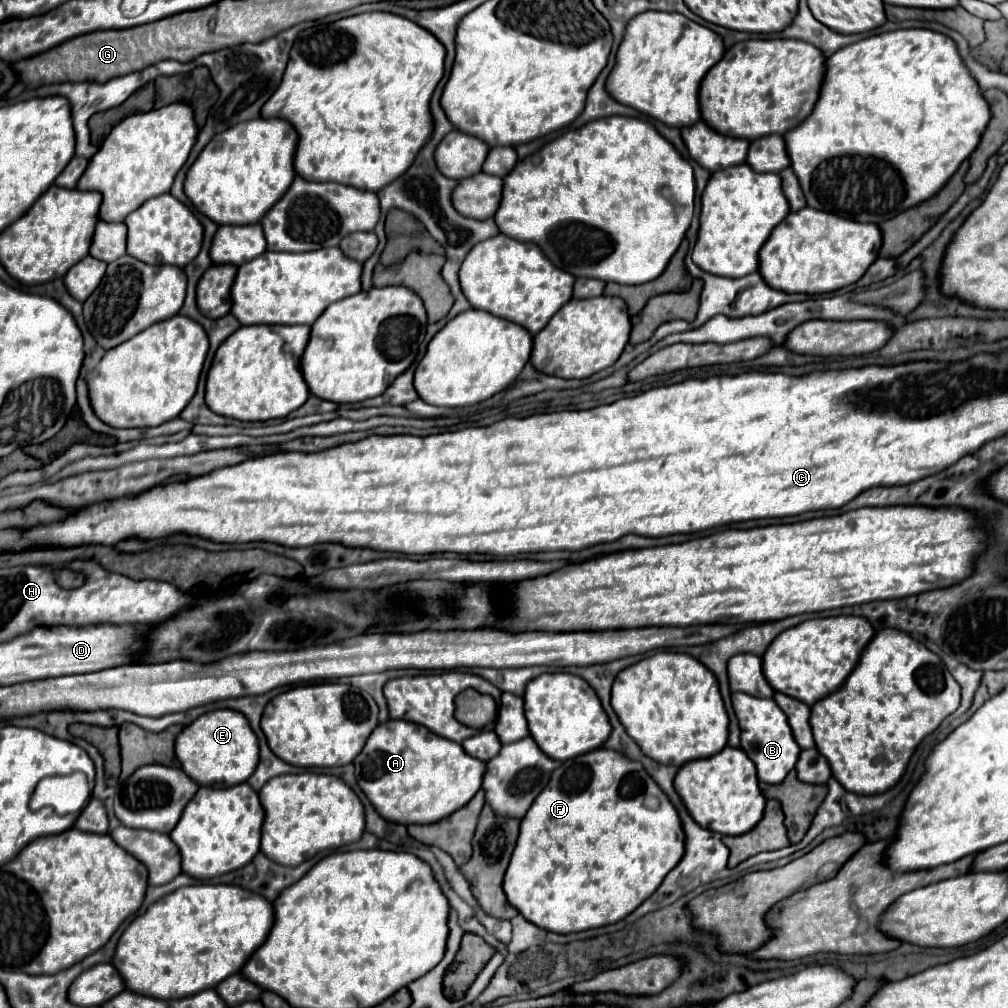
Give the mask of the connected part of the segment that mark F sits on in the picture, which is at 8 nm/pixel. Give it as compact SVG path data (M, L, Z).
M598 748L562 762L546 790L538 794L526 812L504 876L504 892L528 922L556 934L582 932L614 924L634 912L650 898L682 856L684 832L668 796L646 774L640 762L628 760L620 752Z

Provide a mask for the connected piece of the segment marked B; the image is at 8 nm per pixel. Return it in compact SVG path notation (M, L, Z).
M744 692L732 694L732 706L740 724L740 746L748 754L748 758L756 764L758 780L768 784L780 784L786 774L796 766L800 746L794 742L792 730L786 722L786 714L778 708L778 704L770 698L754 698Z

